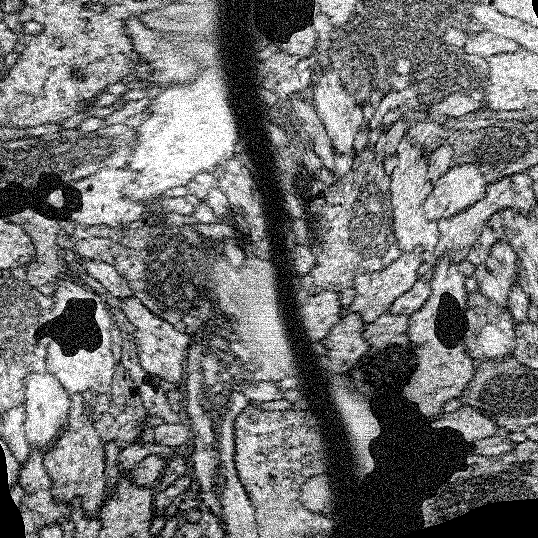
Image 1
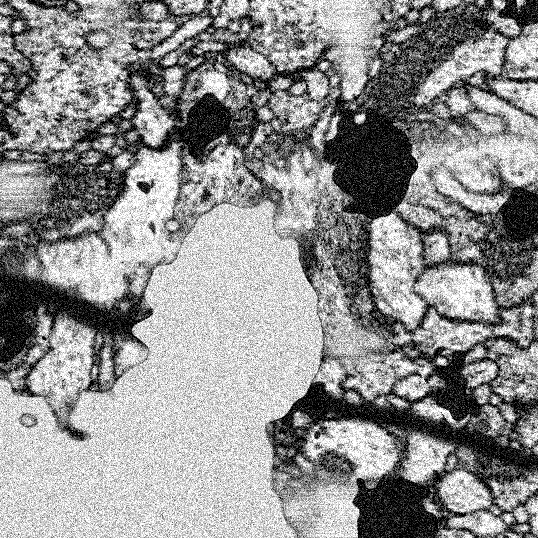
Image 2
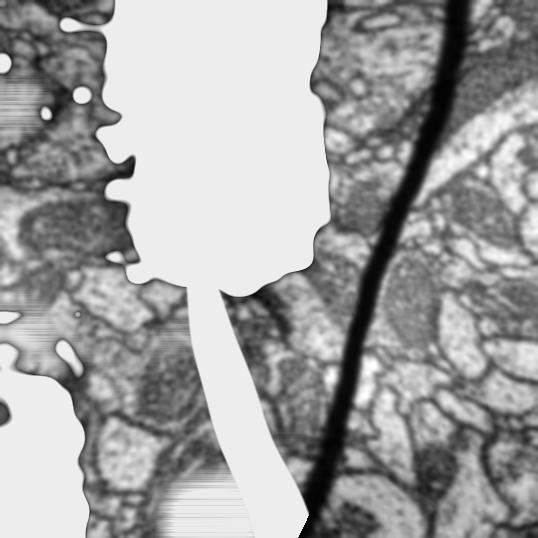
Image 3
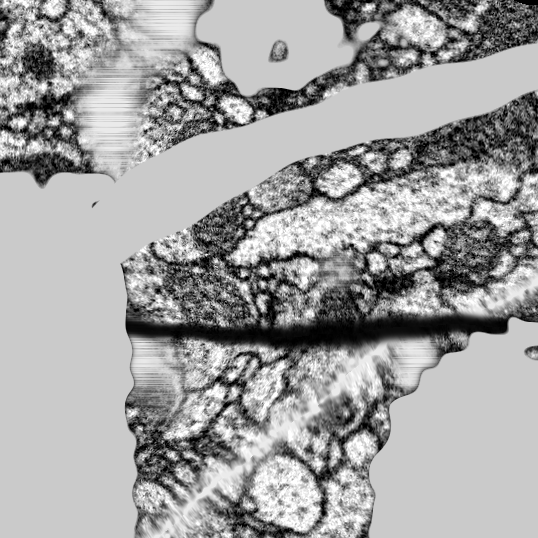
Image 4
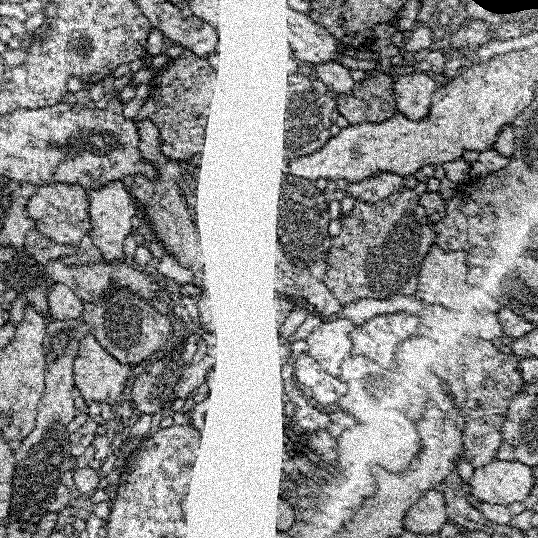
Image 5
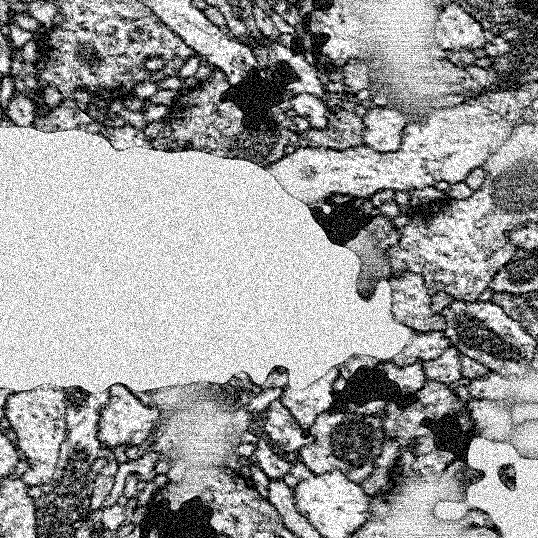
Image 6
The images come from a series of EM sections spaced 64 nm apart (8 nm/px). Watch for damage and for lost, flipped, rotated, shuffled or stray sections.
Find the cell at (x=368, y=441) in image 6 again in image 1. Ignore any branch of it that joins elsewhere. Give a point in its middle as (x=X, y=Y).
(x=347, y=351)

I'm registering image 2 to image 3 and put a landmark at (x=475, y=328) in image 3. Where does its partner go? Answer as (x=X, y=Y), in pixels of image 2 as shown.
(x=416, y=263)

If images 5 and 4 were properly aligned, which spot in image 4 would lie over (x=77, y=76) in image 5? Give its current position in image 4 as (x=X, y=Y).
(x=31, y=96)

